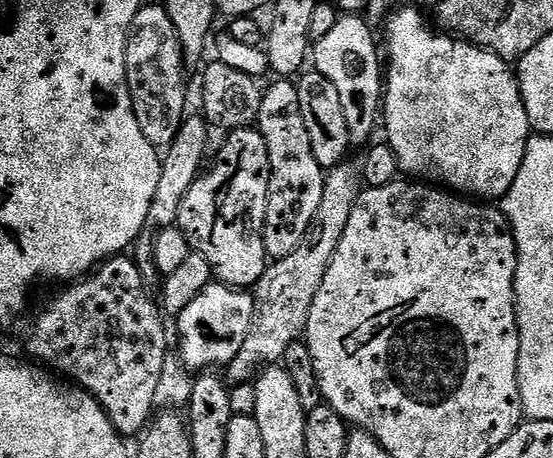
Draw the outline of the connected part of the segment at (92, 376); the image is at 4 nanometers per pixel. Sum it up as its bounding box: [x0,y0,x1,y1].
[28,256,169,436]

